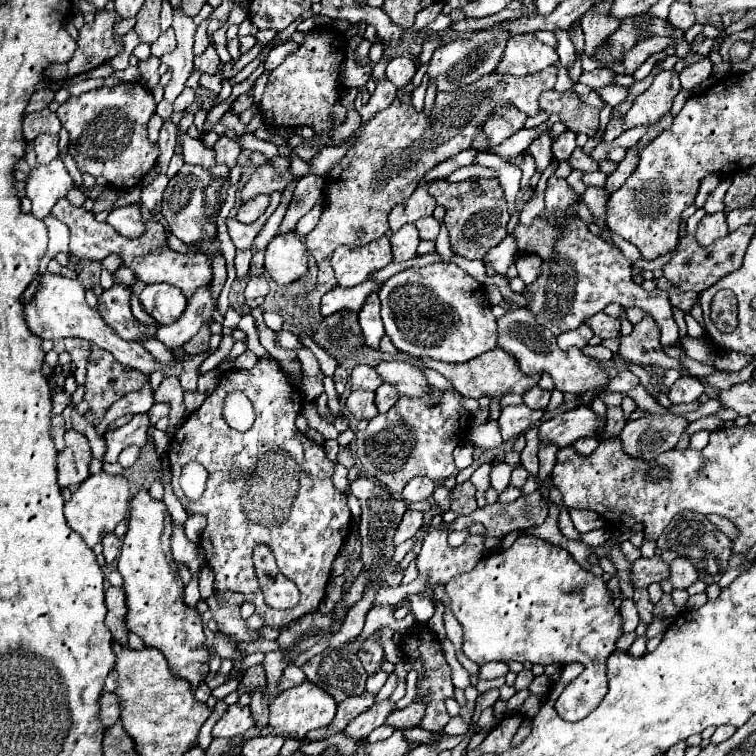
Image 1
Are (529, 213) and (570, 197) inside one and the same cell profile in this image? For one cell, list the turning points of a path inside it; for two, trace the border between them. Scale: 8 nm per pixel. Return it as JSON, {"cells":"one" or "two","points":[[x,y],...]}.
{"cells":"two","points":[[544,212],[545,191],[547,190],[547,181],[549,181],[549,177],[551,177],[551,175],[555,172]]}

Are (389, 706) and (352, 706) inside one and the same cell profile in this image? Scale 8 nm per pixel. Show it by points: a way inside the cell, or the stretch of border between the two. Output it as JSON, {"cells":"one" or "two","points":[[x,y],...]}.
{"cells":"two","points":[[344,732],[347,725],[353,719],[356,719],[376,702]]}

